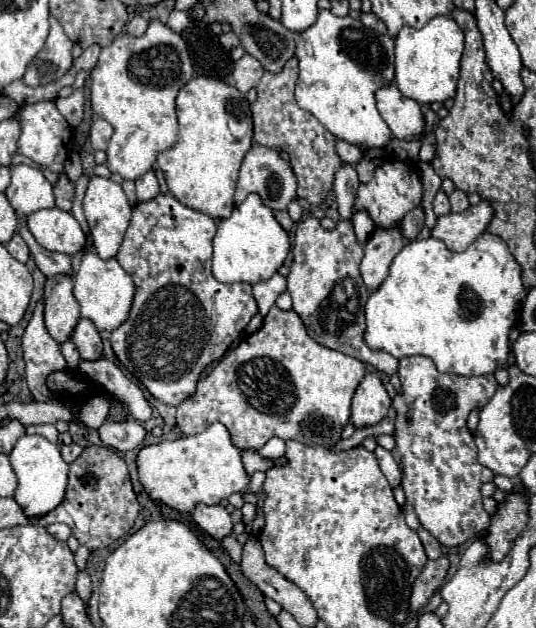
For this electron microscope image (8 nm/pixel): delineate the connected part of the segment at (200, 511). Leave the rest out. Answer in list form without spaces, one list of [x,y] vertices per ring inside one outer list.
[[[199,503],[193,509],[191,515],[197,521],[197,525],[215,539],[223,539],[233,529],[233,521],[231,521],[231,517],[229,517],[229,513],[223,505],[203,505],[203,503]]]

